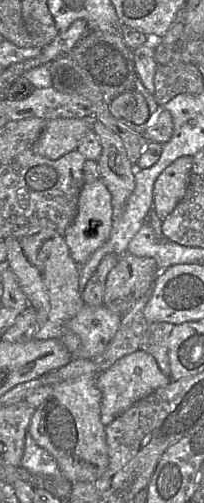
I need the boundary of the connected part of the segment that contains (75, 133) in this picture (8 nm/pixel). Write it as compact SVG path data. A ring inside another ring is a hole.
M94 117L49 119L32 148L42 157L58 159L77 150L81 139L89 130L92 130L92 120Z

